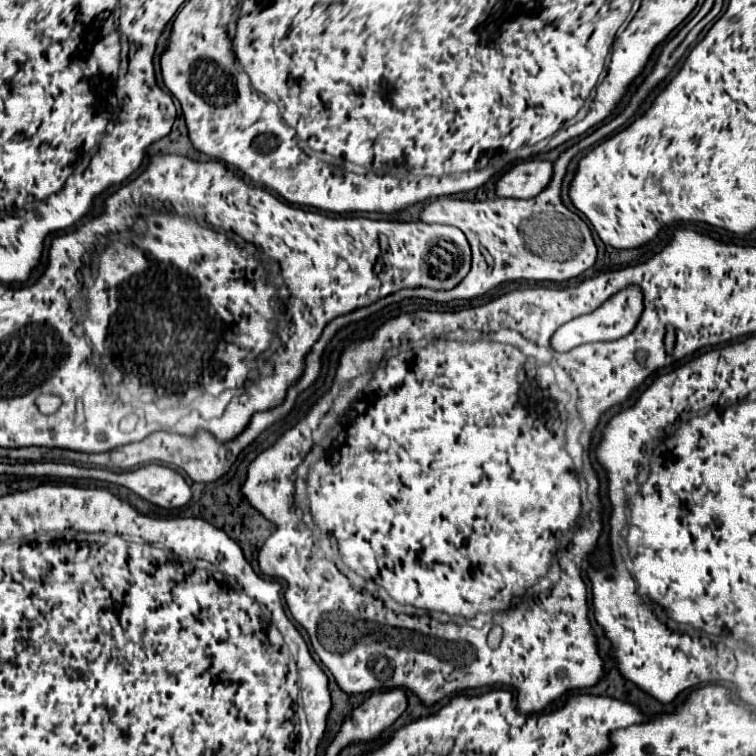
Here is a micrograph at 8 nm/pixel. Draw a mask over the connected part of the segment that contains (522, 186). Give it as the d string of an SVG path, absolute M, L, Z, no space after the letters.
M523 161L513 165L495 181L497 197L527 199L541 193L551 179L549 161Z

